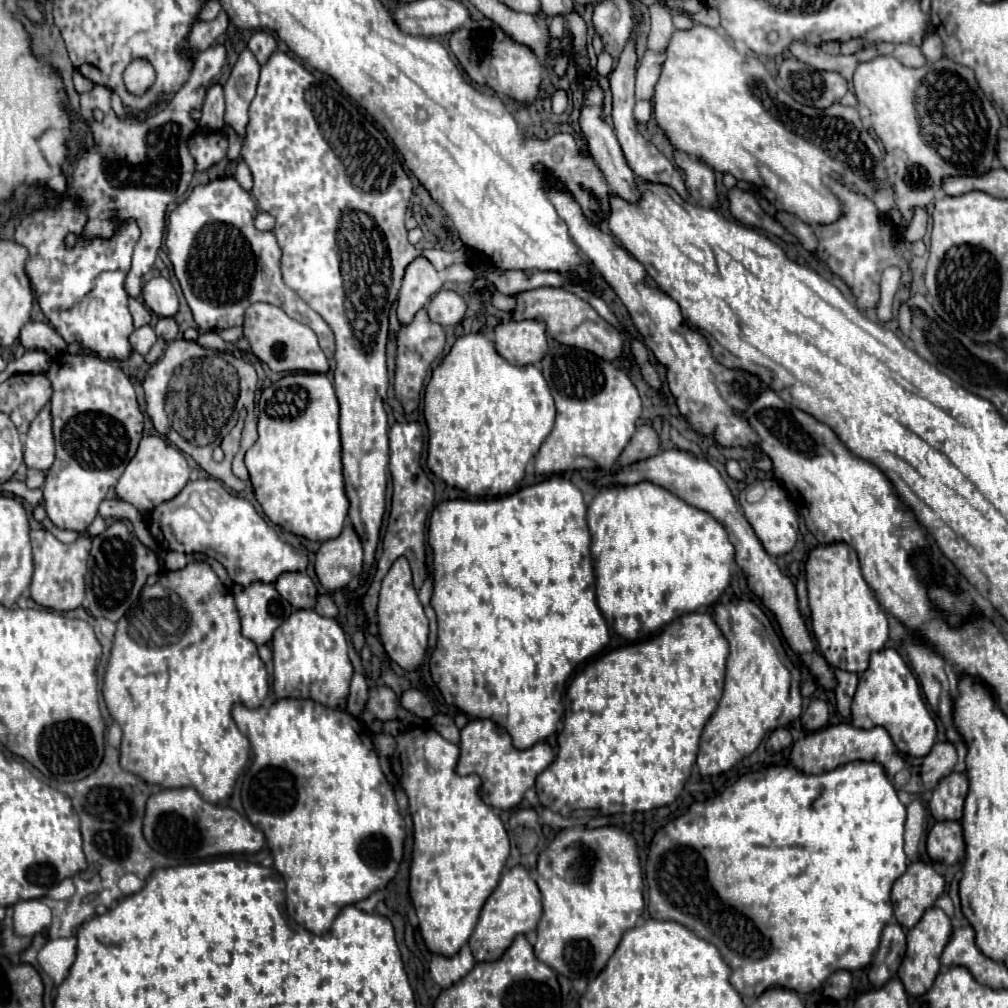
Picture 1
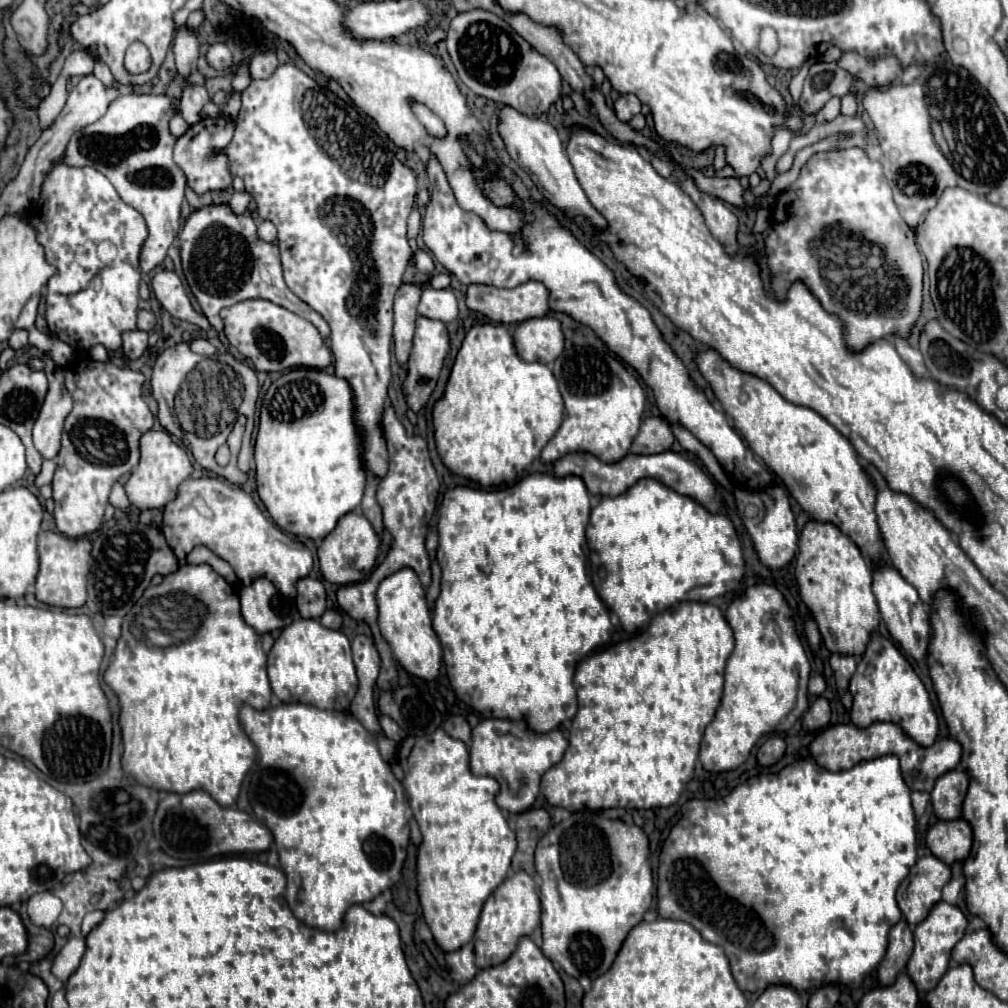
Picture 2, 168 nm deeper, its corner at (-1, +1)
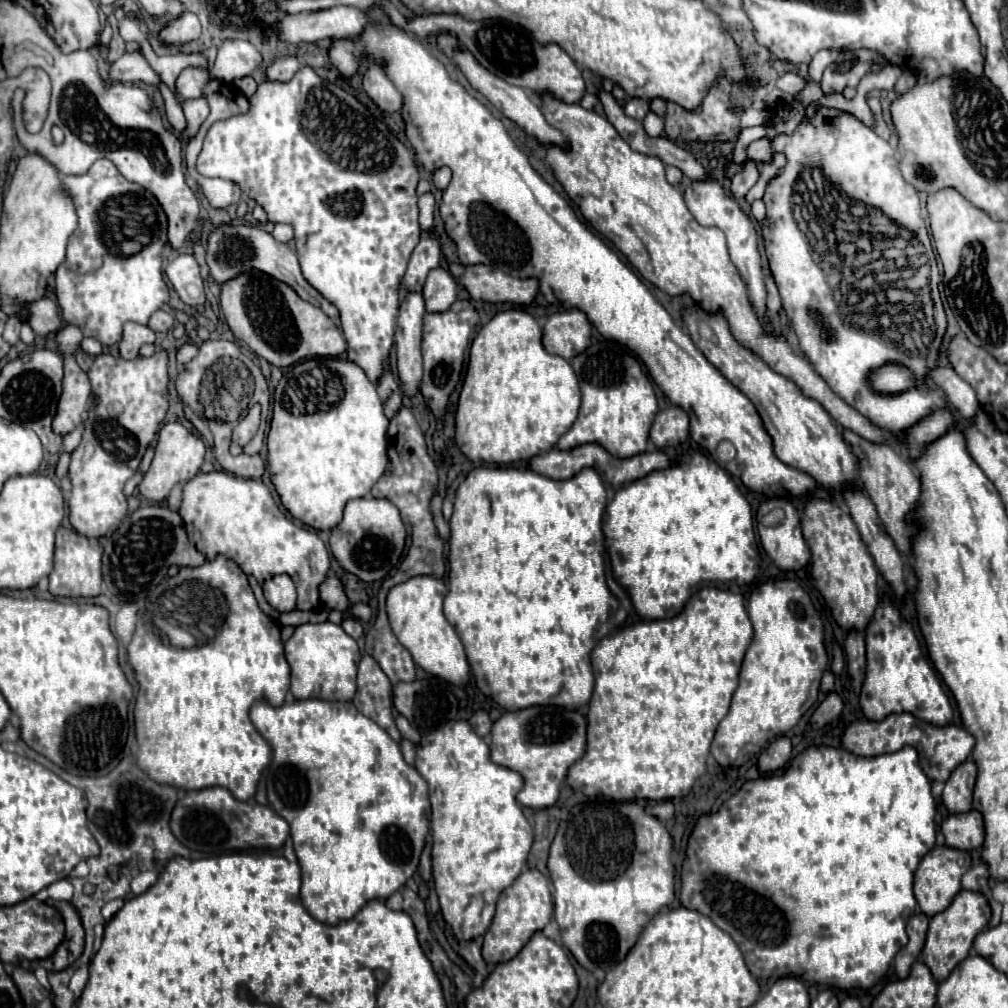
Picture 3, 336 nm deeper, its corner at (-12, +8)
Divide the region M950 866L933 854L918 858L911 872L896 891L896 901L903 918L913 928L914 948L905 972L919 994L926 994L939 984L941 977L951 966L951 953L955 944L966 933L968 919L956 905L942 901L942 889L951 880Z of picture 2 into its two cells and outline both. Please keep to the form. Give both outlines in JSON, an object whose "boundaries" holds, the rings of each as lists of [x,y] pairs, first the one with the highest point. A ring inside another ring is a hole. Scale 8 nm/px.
{"boundaries":[[[[933,854],[918,858],[896,891],[896,901],[911,928],[926,919],[929,910],[942,901],[942,889],[951,880],[950,866]]],[[[939,901],[929,910],[926,919],[913,928],[914,948],[911,958],[908,959],[905,972],[913,980],[919,994],[926,994],[935,989],[941,977],[950,968],[952,949],[963,938],[968,925],[968,919],[961,911],[956,905]]]]}

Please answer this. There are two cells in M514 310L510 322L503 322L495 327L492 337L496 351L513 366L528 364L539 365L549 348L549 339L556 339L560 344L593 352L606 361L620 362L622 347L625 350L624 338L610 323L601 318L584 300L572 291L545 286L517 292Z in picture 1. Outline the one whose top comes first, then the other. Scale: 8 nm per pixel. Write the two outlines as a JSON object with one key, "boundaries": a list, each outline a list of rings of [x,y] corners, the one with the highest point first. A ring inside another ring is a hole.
{"boundaries":[[[[551,286],[517,292],[512,297],[515,299],[515,307],[511,311],[511,320],[544,321],[547,324],[547,336],[560,344],[593,352],[606,361],[620,362],[618,358],[622,356],[622,347],[625,350],[623,336],[601,318],[587,300],[576,296],[572,291]]],[[[501,321],[493,332],[496,351],[513,366],[539,365],[549,348],[550,338],[544,321]]]]}

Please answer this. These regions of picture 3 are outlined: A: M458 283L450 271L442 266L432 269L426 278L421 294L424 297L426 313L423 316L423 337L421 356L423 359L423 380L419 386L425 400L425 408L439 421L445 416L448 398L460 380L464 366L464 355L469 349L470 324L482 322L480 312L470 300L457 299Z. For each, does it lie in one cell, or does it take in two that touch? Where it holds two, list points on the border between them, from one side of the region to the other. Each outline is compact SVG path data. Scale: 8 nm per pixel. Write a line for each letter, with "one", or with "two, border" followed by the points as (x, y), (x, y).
A: two, border (456, 298), (447, 309), (426, 313)

